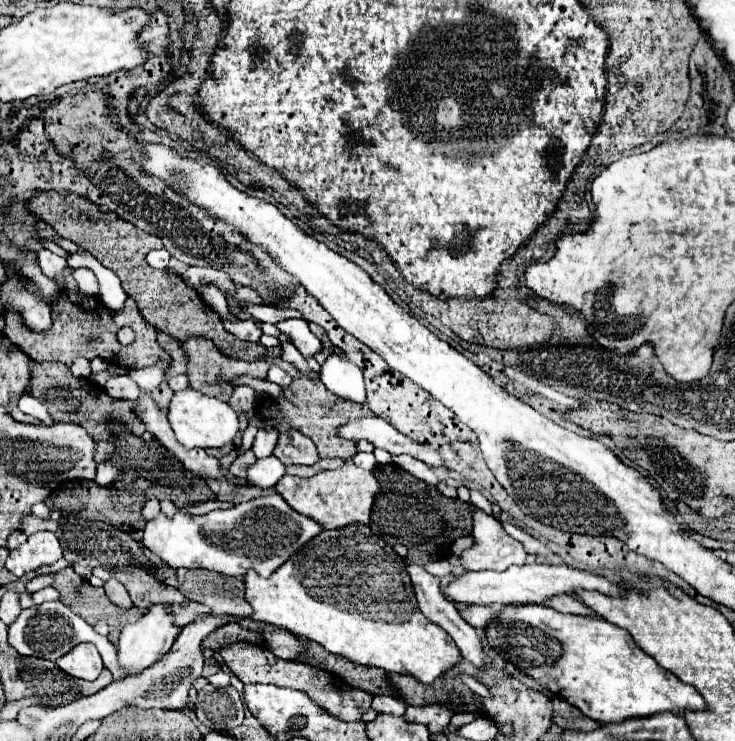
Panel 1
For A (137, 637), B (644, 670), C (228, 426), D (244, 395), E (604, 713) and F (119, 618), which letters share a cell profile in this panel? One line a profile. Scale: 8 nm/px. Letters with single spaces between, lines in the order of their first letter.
A
B E
C
D
F

